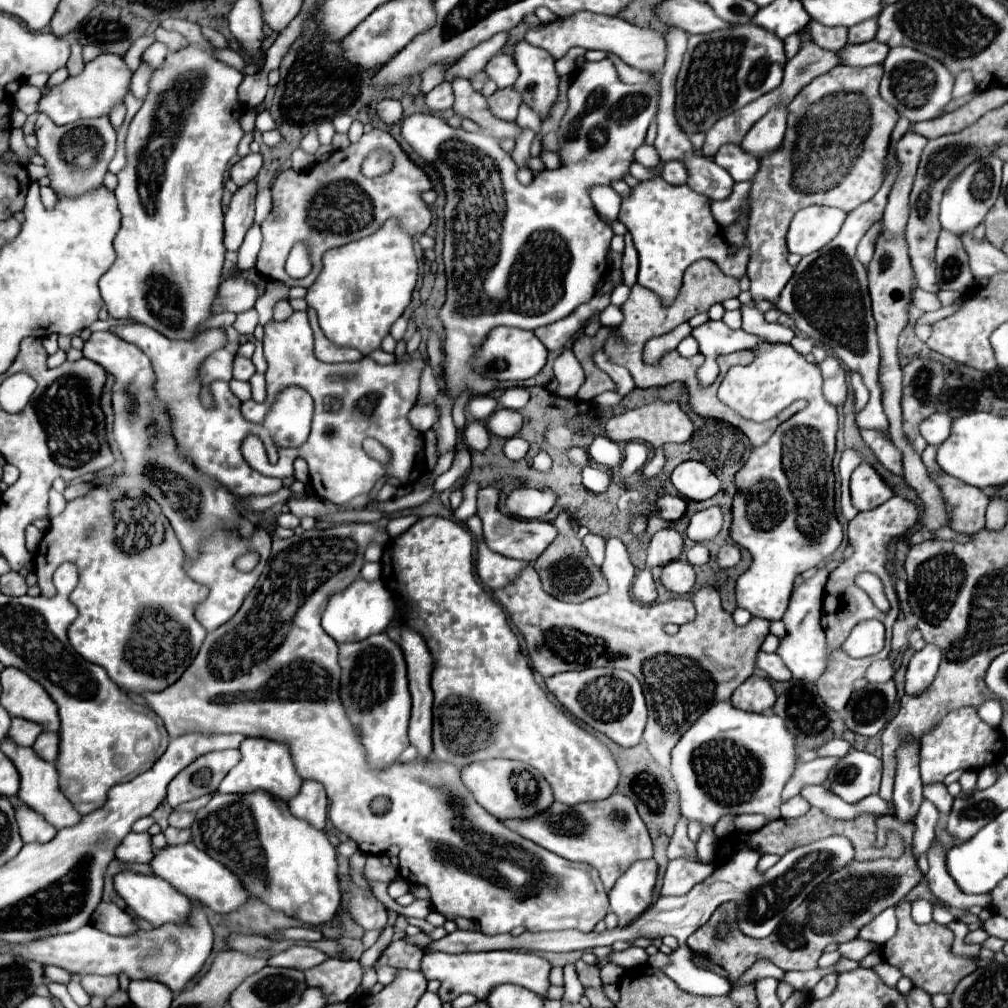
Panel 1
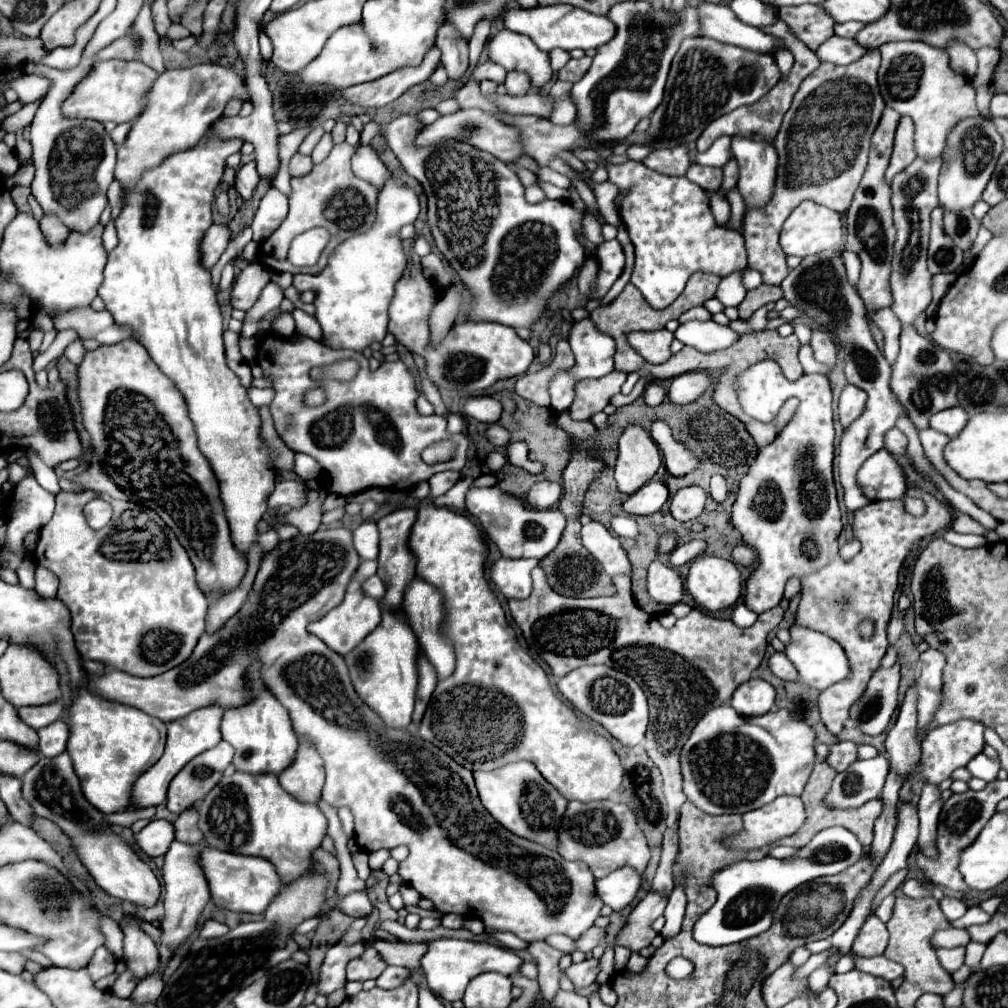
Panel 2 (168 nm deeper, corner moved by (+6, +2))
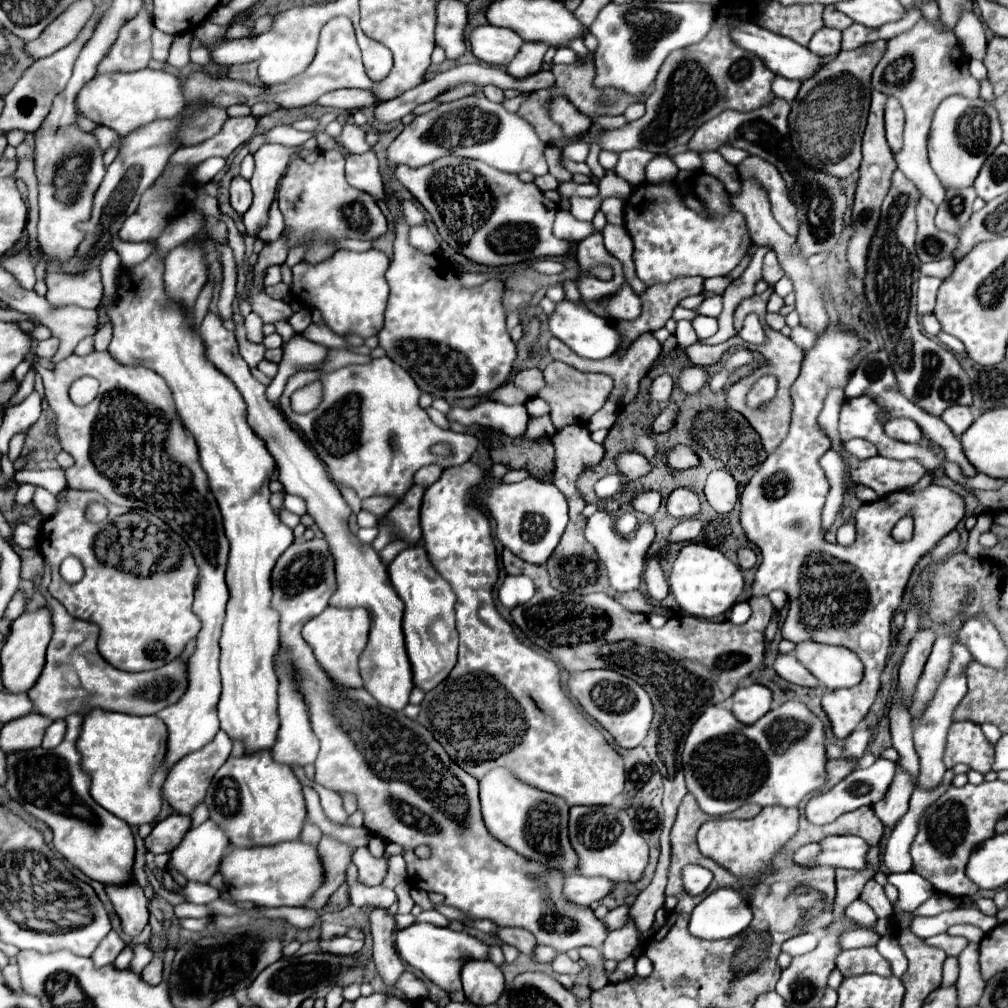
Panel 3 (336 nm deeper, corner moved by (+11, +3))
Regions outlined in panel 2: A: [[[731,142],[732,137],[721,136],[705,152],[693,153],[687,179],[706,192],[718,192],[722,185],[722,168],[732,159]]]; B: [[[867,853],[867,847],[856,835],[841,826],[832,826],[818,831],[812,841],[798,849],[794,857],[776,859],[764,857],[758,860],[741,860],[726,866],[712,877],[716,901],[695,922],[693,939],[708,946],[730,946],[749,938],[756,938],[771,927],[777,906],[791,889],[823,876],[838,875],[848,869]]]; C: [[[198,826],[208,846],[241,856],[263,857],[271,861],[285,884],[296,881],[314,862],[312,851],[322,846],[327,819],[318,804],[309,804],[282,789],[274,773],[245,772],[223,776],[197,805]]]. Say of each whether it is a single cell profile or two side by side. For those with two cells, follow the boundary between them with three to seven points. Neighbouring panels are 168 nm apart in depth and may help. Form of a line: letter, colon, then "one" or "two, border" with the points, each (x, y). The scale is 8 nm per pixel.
A: two, border (693, 162), (707, 165), (721, 168)
B: one
C: one

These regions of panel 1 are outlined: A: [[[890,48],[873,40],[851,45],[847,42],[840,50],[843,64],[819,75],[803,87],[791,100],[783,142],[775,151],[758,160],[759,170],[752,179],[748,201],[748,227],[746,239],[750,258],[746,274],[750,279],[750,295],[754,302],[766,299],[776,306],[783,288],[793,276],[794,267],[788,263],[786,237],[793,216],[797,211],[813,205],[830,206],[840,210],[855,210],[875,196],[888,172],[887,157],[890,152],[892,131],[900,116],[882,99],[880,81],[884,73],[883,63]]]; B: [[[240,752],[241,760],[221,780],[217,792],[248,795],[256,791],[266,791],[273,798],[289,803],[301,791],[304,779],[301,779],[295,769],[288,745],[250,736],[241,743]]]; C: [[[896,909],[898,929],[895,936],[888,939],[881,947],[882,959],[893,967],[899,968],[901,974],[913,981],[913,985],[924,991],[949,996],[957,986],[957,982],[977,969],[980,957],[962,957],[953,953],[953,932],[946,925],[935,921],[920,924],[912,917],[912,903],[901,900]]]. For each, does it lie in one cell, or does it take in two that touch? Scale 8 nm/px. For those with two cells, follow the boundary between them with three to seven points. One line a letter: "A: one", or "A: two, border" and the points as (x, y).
A: two, border (843, 64), (851, 64), (853, 66), (880, 64), (882, 66)
B: one
C: one

